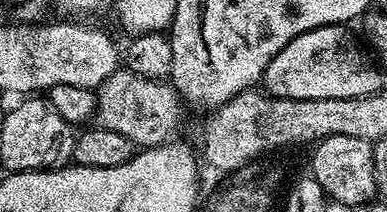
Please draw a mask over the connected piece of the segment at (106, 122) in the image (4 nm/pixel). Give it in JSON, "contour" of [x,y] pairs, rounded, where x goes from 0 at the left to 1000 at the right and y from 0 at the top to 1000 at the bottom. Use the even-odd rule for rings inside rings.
{"contour":[[[307,325],[251,415],[248,453],[251,594],[289,608],[289,627],[320,627],[320,646],[331,646],[349,698],[413,693],[457,642],[450,632],[457,627],[460,575],[470,561],[475,486],[437,387],[362,363],[362,344]]]}

